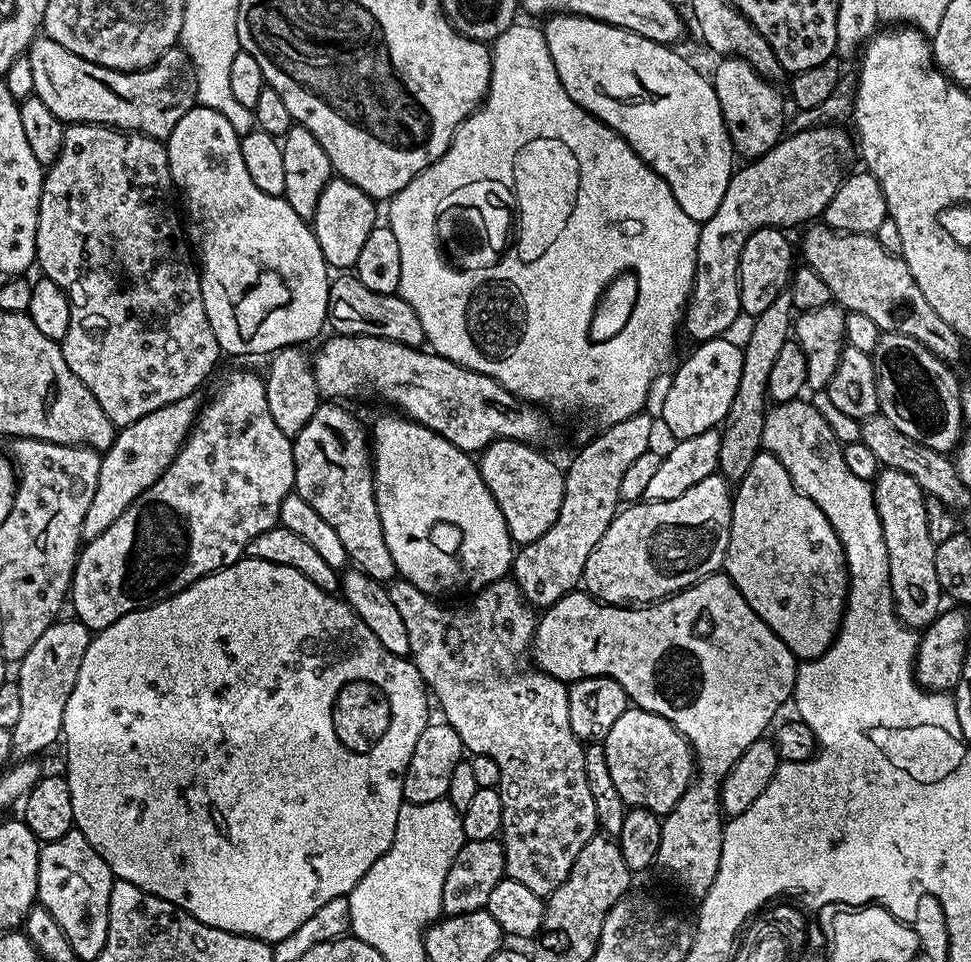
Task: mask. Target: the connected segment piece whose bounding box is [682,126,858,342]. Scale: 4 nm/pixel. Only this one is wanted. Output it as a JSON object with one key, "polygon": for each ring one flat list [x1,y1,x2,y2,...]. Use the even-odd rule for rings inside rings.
{"polygon":[[821,126,802,132,785,135,770,151,755,157,745,168,737,167,730,178,730,186,726,186,726,195,714,218,700,224,698,234,698,258,696,273,692,283,692,295,688,298,688,307,684,309,682,321,683,331,693,336,693,341,715,340,723,337,724,332,736,319,741,319,740,311,740,255,742,246,746,246,746,238,763,228,779,228,789,230,795,224,807,225,817,218,823,217,824,208,838,194,838,186,842,186,844,177,849,175,853,167,852,159,857,159,858,152,854,147,853,137,844,126]]}

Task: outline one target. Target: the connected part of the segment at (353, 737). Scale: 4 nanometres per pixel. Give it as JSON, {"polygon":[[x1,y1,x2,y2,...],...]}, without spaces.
{"polygon":[[247,558,239,560,236,564,211,572,170,598,159,600,148,608,139,608,118,618,118,622,93,635,86,650,86,658,82,658,82,670,78,670,78,682,74,682,74,694,70,694,70,702,66,702,62,733,62,745,64,744,65,750,68,751,66,779,70,786,70,806,74,806,72,822,75,831,81,832,86,842,90,842,90,846,94,846,94,850,102,854,115,879,134,882,134,886,186,910,186,914,198,918,198,922,206,926,214,926,218,930,243,936,253,936,259,940,266,940,271,945,277,944,282,938,294,934,294,930,298,930,298,926,302,926,302,922,306,922,310,914,315,914,321,906,326,906,326,902,352,892,354,886,362,882,362,874,366,874,366,870,370,870,370,866,374,866,374,862,378,862,378,858,382,858,382,854,390,850,394,842,394,830,398,826,398,810,406,802,403,796,404,775,410,766,414,746,417,745,422,730,430,723,428,700,430,704,430,693,418,670,412,665,411,659,390,654,390,650,386,650,386,646,382,646,378,638,374,638,370,626,366,626,366,622,362,622,362,618,358,618,358,614,354,614,352,607,345,604,339,595,323,592,321,588,314,586,314,582,310,582,310,578,298,574,298,570,290,570,290,566,278,566,274,562]]}

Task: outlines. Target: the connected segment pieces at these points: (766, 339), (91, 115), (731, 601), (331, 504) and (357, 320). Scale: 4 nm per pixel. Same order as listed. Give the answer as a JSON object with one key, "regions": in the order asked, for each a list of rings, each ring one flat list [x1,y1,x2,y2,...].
{"regions":[[[787,290,780,292,770,307,762,310,751,321,752,329,748,332,748,341,743,341,742,378,738,382,738,394,734,394,734,403,730,405,728,417,723,422,718,450,719,475,729,482,739,482,750,470,750,462,762,451,762,430,764,417,769,407,768,383,770,370,781,352,782,346,790,338,794,328,794,309,792,298]],[[41,34,29,46,26,58,34,73,35,96,42,98,50,114,63,120,65,125,104,124,107,128,141,132,143,136,167,141,182,114,197,107,196,71,179,46,166,50,166,54,148,68,119,72,86,62,86,58,70,54,66,46,58,46,58,42]],[[713,574,675,592,667,600,657,600,647,606,604,604,583,590,566,594,557,604,543,609,537,619,530,660,540,671,565,682,591,676,614,678,635,707,666,718,666,722,686,738,696,758,696,771,686,794,682,794,674,810,663,817,662,842,658,846,655,867,672,876,682,891,703,898,714,882,714,874,718,874,718,862,722,858,726,820,722,815,720,793,724,775,742,754,746,754,750,742,761,739,767,733,764,731,773,727,776,711,792,700,797,656,754,610,750,610,750,602,742,598,728,575]],[[320,403,318,410,314,410,314,418,292,440,294,490,326,518,342,546,346,546,349,561,359,571,375,580,391,582,398,573,386,547,386,534,382,534,382,518,378,518,370,436,359,418,340,404,343,403]],[[340,274,328,286,328,320,337,333,345,336,377,336,383,340,397,340,411,348,419,348,425,343,422,322,414,314,414,306,398,294,374,294,374,290,362,286,354,274]]]}

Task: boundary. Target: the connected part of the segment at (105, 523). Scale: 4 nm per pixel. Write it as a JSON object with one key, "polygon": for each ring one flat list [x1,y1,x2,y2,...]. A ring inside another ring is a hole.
{"polygon":[[193,394,173,404,162,406,162,410,154,410,146,414,146,418,138,418,138,422,127,424,117,431,114,442,101,455,98,470,98,490,94,490,94,498,86,510,86,518,82,518,80,535,85,541,98,538,102,530,109,528,124,511,141,496,174,462,184,441,188,439,192,425,202,407,199,395]]}

